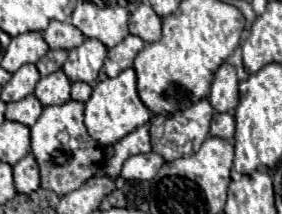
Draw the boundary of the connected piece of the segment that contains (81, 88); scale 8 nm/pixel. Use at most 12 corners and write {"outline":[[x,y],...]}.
{"outline":[[86,82],[72,84],[72,100],[86,102],[92,94]]}

